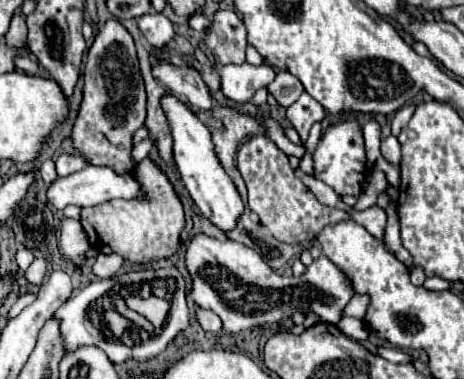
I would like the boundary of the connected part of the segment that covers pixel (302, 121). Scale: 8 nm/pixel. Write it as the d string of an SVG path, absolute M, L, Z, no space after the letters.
M306 92L292 106L286 108L286 118L298 130L302 140L308 138L308 132L310 132L312 124L320 122L324 116L326 116L326 112L322 112L322 106Z

